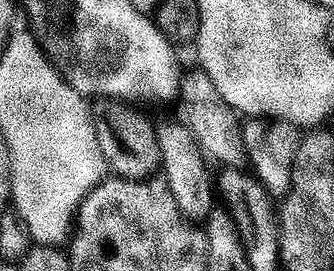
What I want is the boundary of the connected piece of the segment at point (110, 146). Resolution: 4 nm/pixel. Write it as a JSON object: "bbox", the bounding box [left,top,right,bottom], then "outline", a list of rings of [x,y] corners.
{"bbox":[92,98,160,180],"outline":[[[104,98],[100,105],[92,108],[92,121],[94,122],[94,134],[98,134],[98,146],[104,155],[104,163],[112,168],[117,177],[126,180],[146,180],[157,175],[160,168],[160,151],[158,150],[158,138],[156,137],[156,124],[148,121],[136,108],[131,108],[131,103],[120,98]]]}

